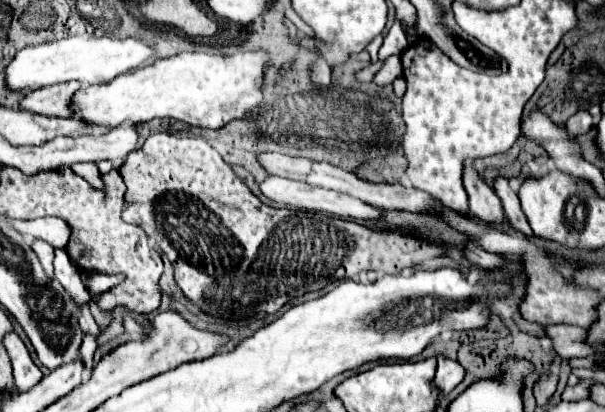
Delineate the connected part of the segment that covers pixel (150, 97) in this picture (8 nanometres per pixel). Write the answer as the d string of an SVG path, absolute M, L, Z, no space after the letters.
M262 51L216 57L206 53L180 53L158 59L154 65L122 73L104 85L80 87L70 99L70 111L96 129L112 129L122 123L144 123L152 119L178 119L194 127L218 129L230 119L246 117L260 101L256 79L264 73L268 55Z

